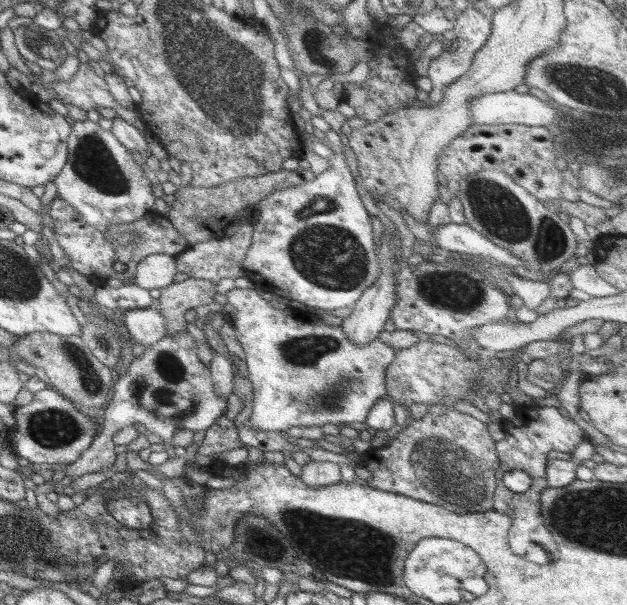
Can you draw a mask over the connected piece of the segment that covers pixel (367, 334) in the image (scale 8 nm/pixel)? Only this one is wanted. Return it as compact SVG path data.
M384 231L384 240L380 246L376 246L377 258L379 265L378 279L355 301L352 305L352 312L346 318L342 320L340 327L345 332L345 336L357 345L366 345L375 339L381 337L381 333L384 331L384 323L388 321L391 316L391 309L395 307L394 294L396 287L394 285L394 278L392 273L392 264L394 257L392 254L392 242L390 238L392 235L388 231Z

